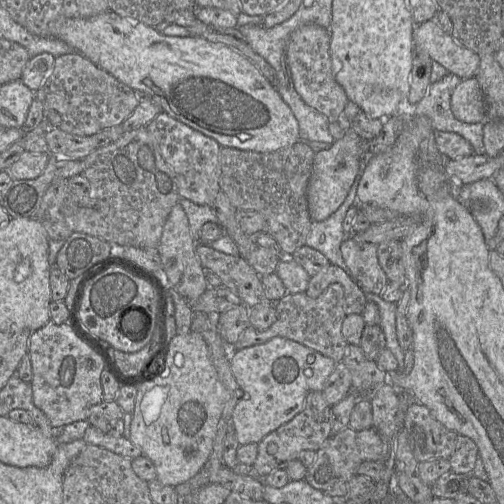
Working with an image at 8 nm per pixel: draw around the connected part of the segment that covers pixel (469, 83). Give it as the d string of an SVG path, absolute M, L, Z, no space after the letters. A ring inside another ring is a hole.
M475 77L462 80L451 97L451 110L465 123L486 123L487 108L481 87Z

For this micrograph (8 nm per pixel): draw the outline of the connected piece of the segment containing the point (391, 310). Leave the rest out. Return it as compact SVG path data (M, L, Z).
M365 293L367 302L372 301L377 304L380 314L380 326L386 338L386 348L388 348L398 362L396 372L403 372L404 370L404 356L405 352L400 347L397 338L396 314L397 303L387 302L378 294Z

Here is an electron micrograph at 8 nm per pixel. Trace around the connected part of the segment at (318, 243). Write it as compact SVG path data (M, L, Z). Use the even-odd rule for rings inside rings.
M359 177L354 183L341 206L326 220L311 224L306 238L306 246L320 251L331 264L340 266L351 277L351 272L344 262L341 253L341 243L349 236L343 229L343 221L349 208L357 202L357 187Z

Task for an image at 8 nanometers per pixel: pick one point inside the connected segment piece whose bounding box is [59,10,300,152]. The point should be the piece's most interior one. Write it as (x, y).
(212, 88)

